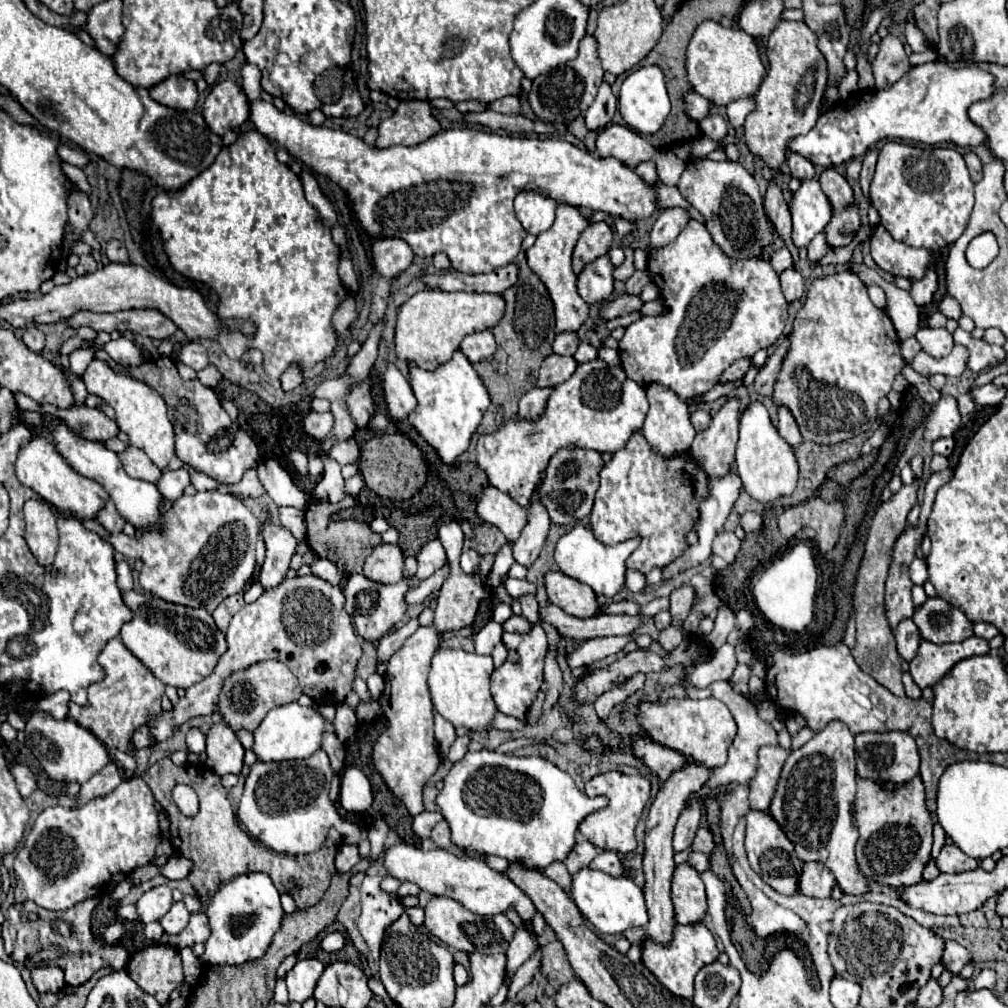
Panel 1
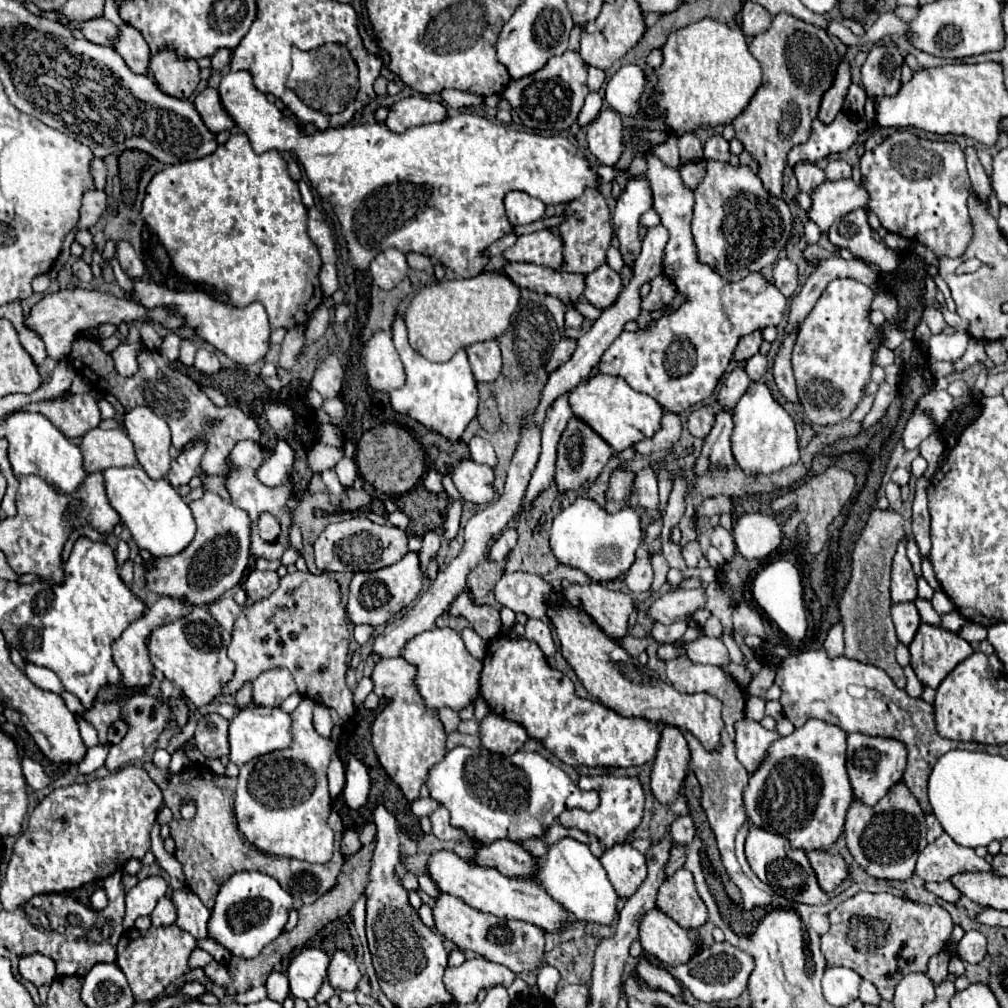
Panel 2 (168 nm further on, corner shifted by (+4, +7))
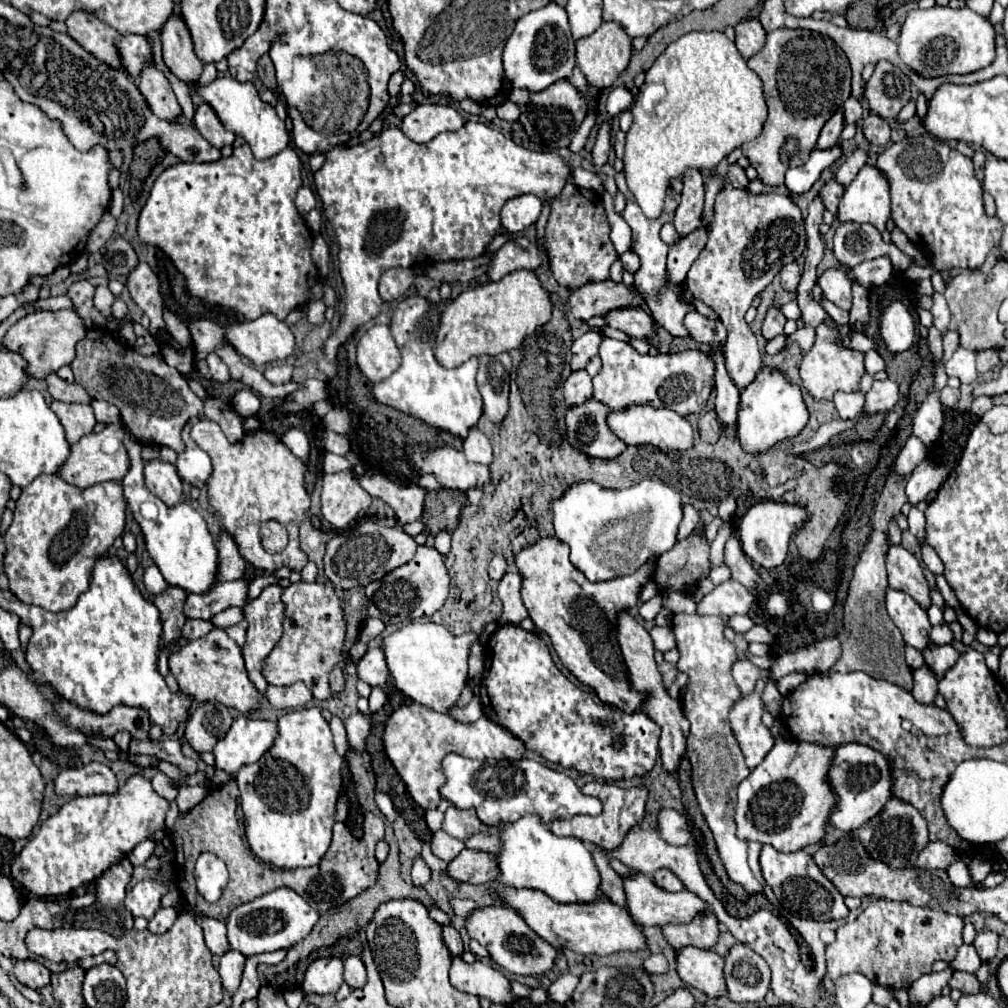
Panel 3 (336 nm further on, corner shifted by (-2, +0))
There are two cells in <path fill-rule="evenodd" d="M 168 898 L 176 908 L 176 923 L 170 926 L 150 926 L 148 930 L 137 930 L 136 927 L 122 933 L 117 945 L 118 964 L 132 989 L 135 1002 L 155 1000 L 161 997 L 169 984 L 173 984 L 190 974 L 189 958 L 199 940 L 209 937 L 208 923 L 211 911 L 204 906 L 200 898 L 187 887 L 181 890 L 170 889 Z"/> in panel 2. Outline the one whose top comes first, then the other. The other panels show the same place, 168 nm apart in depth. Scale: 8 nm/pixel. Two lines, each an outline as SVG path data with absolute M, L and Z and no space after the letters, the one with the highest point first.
M187 887L181 890L170 889L168 898L176 908L176 924L180 929L198 940L209 937L208 923L211 911L192 890Z
M176 923L150 926L143 931L134 927L123 932L119 938L115 964L124 972L135 1002L155 1000L165 993L169 984L192 972L189 958L195 948L199 948L199 940L180 929Z

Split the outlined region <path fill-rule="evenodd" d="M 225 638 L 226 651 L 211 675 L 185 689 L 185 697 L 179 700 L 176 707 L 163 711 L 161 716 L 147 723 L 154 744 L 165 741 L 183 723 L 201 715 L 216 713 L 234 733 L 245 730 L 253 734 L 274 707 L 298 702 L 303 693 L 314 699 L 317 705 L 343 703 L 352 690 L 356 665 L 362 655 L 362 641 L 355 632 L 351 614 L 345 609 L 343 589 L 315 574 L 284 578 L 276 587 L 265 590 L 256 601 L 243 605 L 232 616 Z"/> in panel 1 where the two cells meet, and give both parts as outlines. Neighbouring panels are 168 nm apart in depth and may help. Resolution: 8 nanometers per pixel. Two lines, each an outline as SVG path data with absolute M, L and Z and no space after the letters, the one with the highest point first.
M315 574L296 576L291 579L284 578L276 587L265 590L256 601L243 605L232 616L225 638L227 641L226 651L220 656L220 660L218 660L218 664L211 675L199 683L191 685L189 689L185 689L185 697L179 700L176 707L170 711L163 711L161 716L154 719L153 722L147 723L152 737L154 737L154 744L161 743L171 737L179 726L193 717L211 715L220 694L223 679L230 673L268 659L275 659L275 661L284 663L298 678L302 692L314 699L315 704L343 703L346 695L352 690L356 665L362 655L362 641L355 632L351 614L345 609L343 589L341 586L331 585Z
M268 659L255 662L243 670L233 671L224 678L213 713L220 715L223 723L234 733L245 730L253 734L274 707L298 702L302 694L302 688L294 673L284 663Z

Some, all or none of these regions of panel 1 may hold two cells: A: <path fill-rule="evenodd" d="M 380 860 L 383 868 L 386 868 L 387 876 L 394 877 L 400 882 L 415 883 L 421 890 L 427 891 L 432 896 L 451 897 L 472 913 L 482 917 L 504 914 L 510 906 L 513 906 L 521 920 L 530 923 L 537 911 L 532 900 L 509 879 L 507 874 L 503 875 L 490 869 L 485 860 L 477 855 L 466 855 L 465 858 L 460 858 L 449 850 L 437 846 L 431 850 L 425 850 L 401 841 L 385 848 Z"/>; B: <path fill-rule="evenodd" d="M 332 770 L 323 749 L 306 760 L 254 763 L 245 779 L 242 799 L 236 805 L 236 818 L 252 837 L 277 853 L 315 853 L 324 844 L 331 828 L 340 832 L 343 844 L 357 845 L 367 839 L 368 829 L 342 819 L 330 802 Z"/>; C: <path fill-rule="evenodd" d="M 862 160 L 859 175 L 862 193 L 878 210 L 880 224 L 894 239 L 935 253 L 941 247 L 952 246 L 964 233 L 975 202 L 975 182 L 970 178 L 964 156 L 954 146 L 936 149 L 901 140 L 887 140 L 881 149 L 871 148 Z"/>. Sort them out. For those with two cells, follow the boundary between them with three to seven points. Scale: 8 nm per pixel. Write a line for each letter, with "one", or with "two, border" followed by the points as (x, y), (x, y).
A: one
B: one
C: two, border (880, 149), (875, 162), (874, 174), (869, 185), (869, 200)

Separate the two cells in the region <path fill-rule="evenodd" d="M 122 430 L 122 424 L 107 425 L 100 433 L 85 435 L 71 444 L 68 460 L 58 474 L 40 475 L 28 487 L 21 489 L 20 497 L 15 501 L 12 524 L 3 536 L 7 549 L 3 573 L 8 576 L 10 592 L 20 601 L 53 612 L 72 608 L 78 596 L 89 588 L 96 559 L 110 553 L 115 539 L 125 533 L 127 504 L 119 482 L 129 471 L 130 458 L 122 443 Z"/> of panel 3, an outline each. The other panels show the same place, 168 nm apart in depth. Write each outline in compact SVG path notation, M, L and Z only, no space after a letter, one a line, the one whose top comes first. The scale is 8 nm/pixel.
M122 424L107 425L100 433L89 433L80 441L71 444L68 460L61 466L57 474L69 485L75 485L85 489L108 481L122 482L130 468L130 458L126 447L122 443L123 439Z
M43 474L21 489L15 504L12 524L3 536L7 549L3 573L8 576L9 590L24 603L43 607L47 611L67 611L75 605L78 596L89 588L96 559L110 553L115 539L125 533L127 504L123 487L119 482L108 481L82 489L69 485L57 474Z

